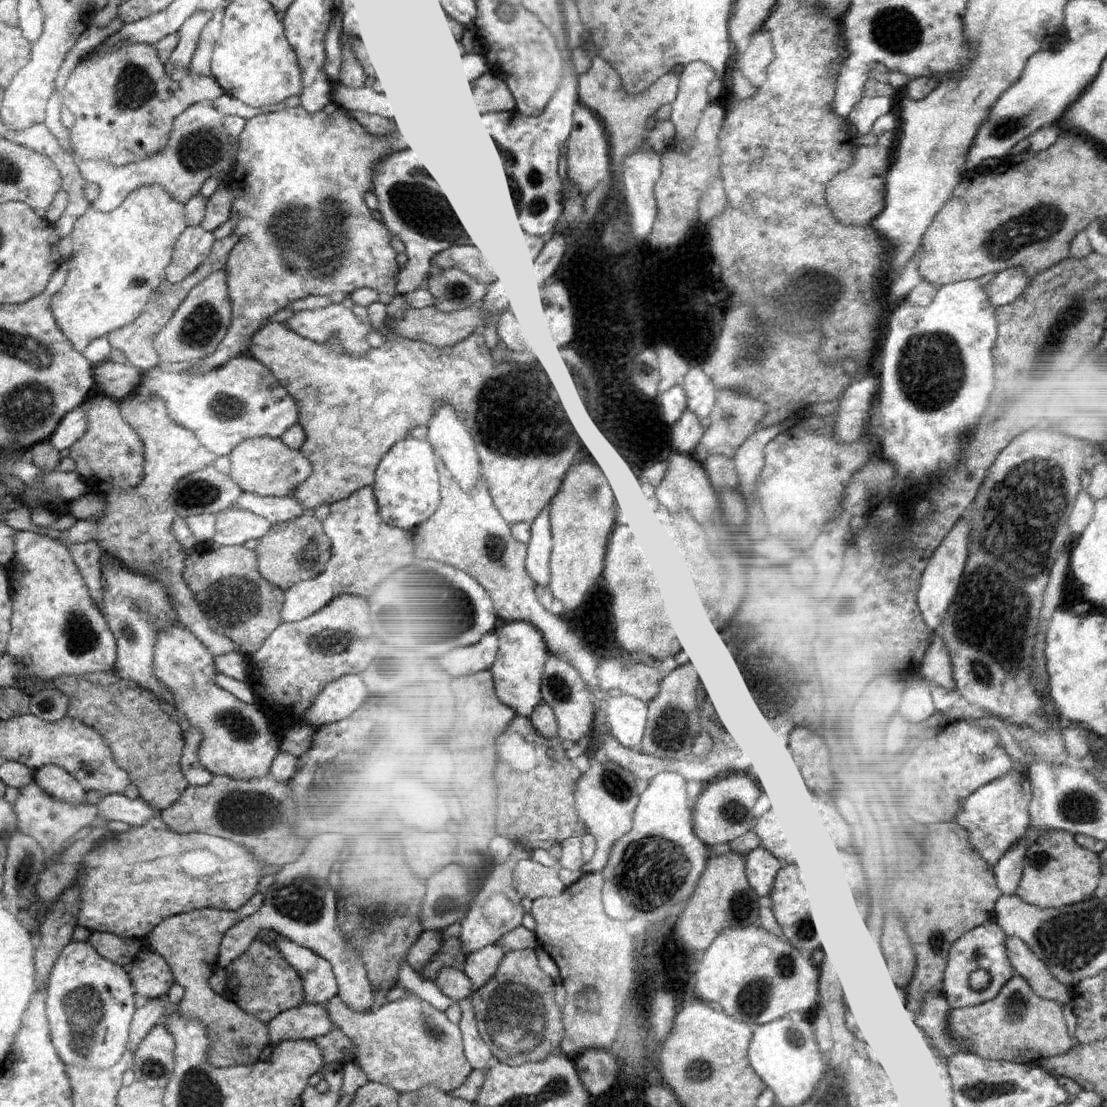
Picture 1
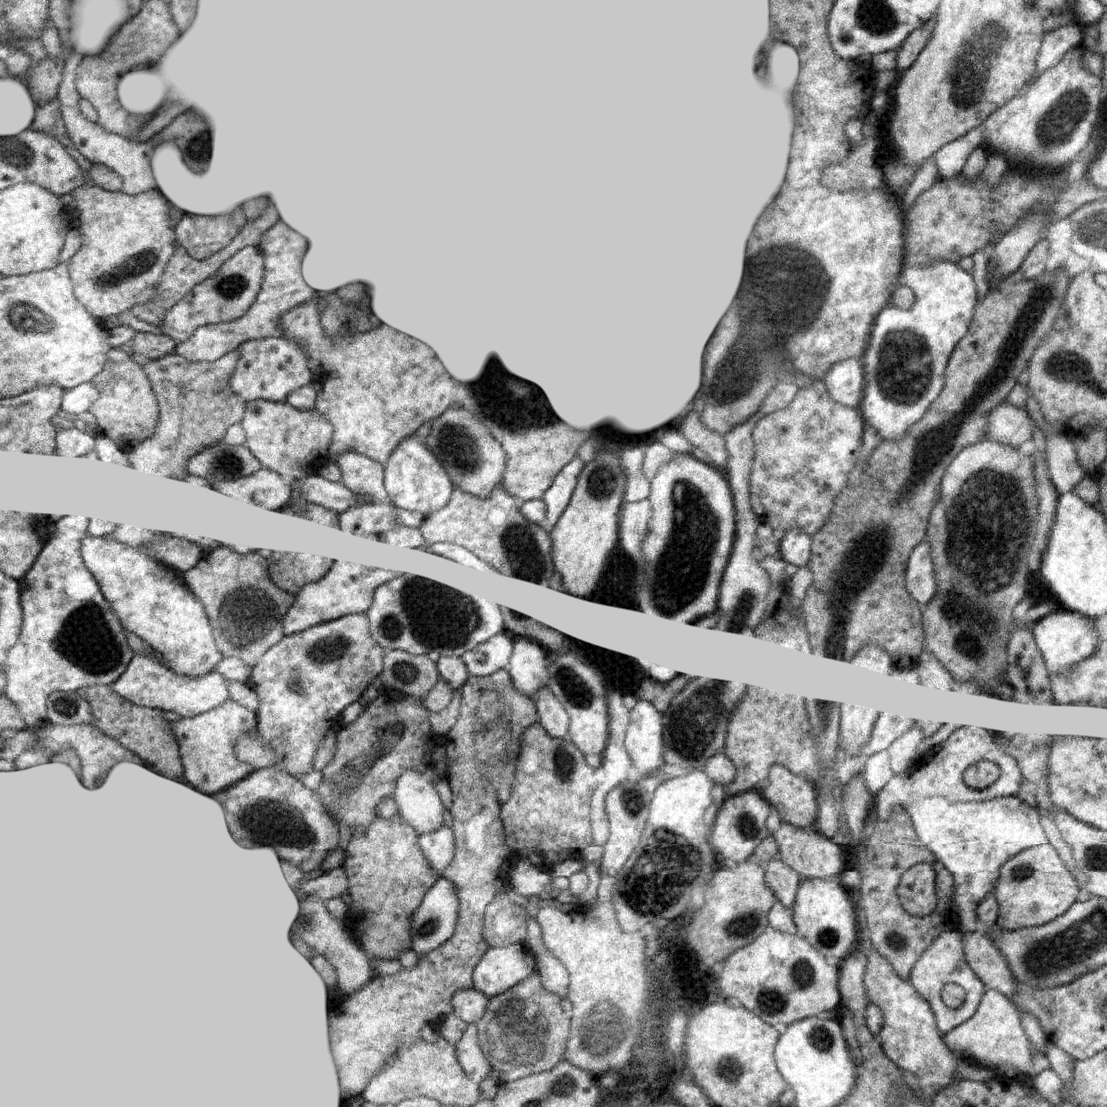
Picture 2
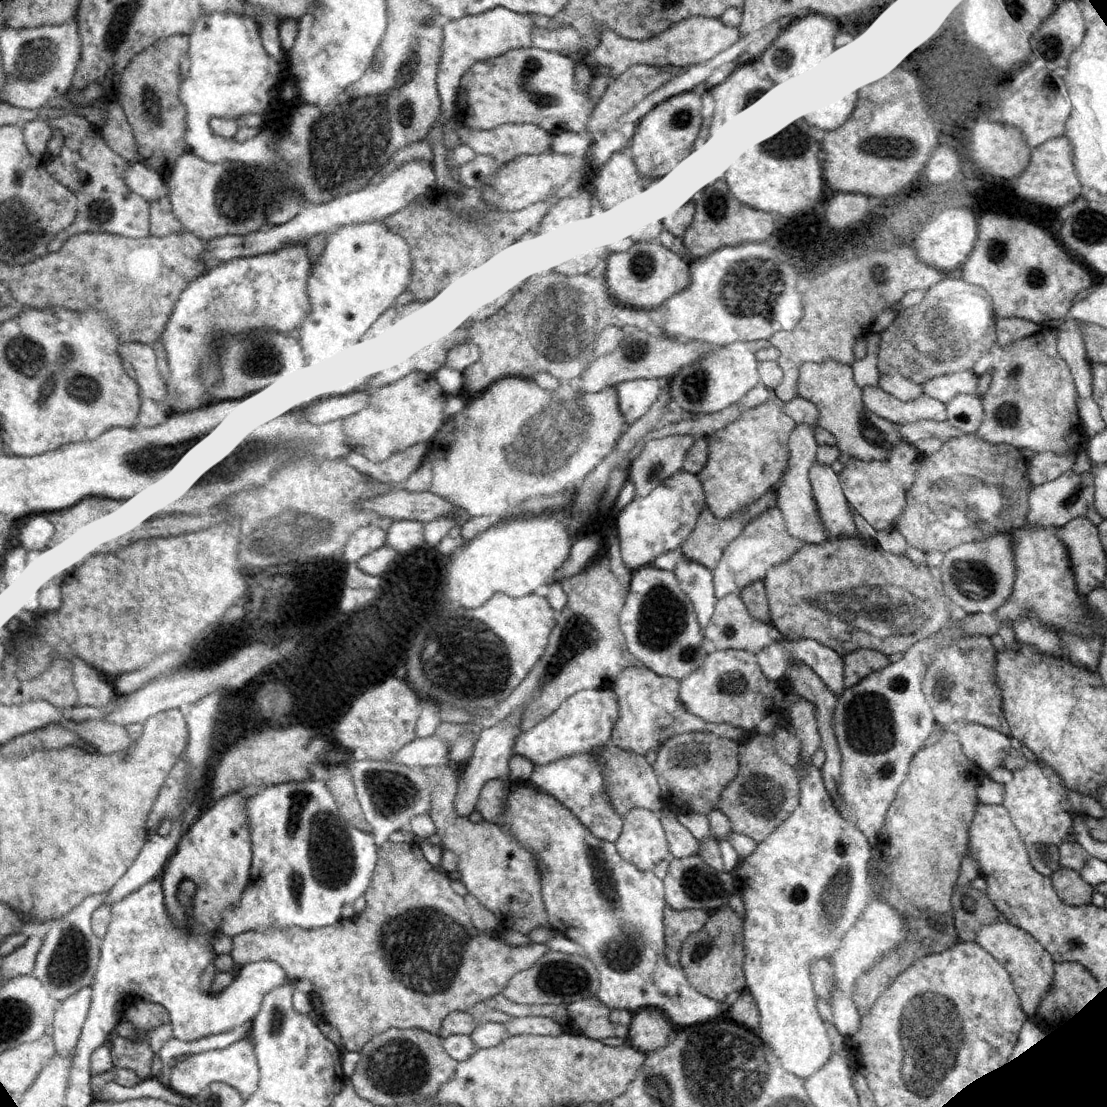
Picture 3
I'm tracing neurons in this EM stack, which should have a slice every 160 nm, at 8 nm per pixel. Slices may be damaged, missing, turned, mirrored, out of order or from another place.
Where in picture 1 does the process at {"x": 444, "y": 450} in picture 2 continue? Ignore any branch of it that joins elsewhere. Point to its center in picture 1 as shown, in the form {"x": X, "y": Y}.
{"x": 453, "y": 443}

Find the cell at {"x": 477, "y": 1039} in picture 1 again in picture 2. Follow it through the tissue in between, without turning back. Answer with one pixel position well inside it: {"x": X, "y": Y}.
{"x": 468, "y": 1052}

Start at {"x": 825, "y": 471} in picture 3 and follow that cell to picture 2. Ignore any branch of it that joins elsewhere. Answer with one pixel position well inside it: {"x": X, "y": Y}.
{"x": 419, "y": 804}

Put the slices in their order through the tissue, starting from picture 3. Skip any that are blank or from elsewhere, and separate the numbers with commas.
3, 1, 2

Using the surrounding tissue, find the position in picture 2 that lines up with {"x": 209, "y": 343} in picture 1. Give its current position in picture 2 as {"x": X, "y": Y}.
{"x": 232, "y": 317}

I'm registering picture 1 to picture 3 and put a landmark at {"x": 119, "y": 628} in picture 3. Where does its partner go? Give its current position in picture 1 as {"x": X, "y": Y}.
{"x": 764, "y": 150}

